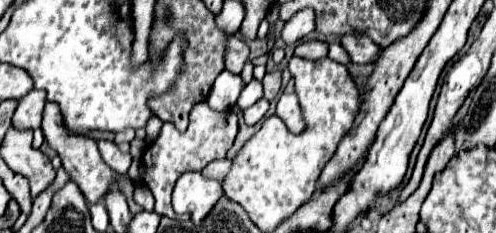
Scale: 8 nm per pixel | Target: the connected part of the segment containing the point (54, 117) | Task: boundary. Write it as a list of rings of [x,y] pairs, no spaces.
[[[47,102],[45,112],[43,112],[43,124],[41,124],[41,128],[43,128],[45,140],[61,156],[65,172],[79,186],[79,190],[83,192],[83,196],[87,198],[87,202],[89,204],[99,202],[103,198],[103,194],[109,190],[111,182],[117,178],[117,174],[103,162],[101,154],[99,154],[99,148],[97,148],[97,142],[93,138],[89,138],[87,134],[73,134],[65,126],[63,114],[61,114],[61,110],[59,110],[59,106],[55,102]]]

